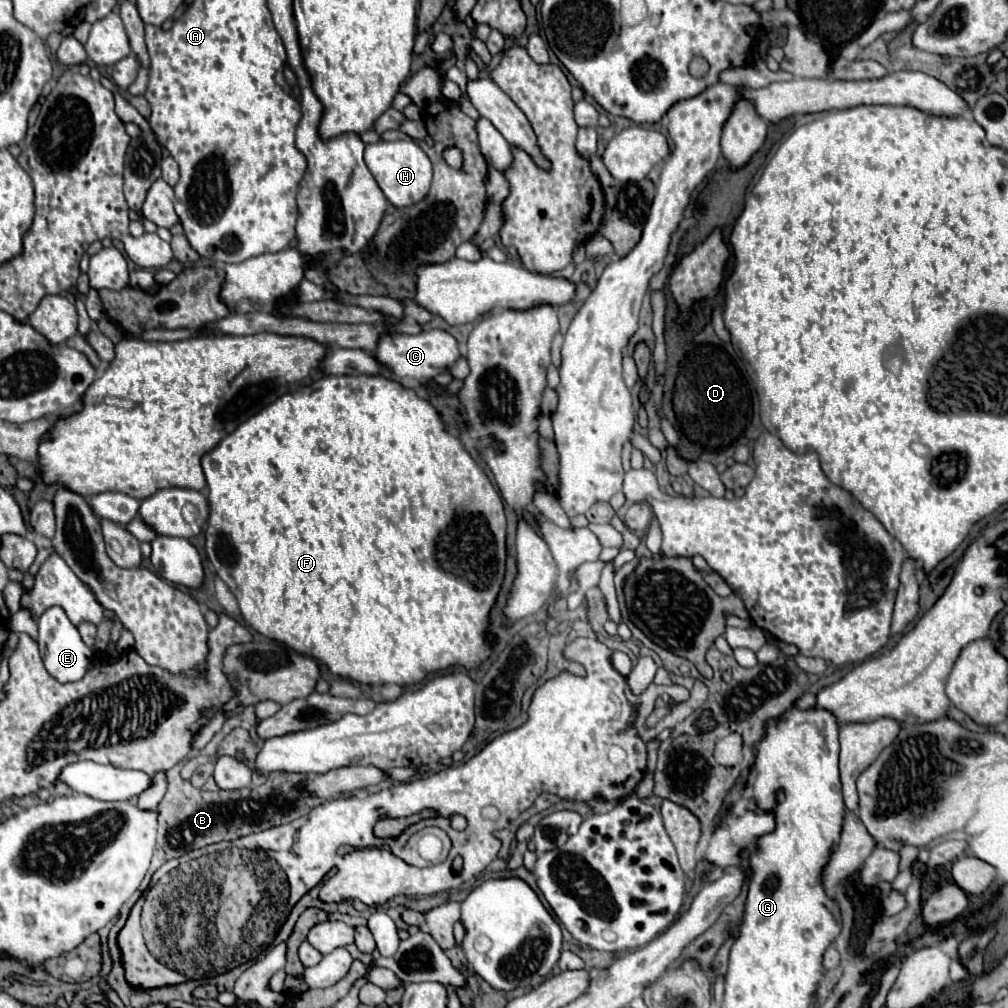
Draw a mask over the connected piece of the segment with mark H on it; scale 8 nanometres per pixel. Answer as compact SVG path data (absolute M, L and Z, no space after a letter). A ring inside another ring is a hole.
M377 141L365 147L365 163L385 197L395 207L409 207L421 201L431 185L431 161L415 141Z

